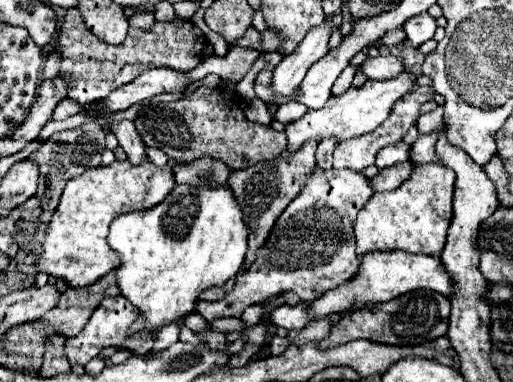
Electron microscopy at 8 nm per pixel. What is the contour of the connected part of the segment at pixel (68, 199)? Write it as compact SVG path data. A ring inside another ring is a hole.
M128 159L114 161L108 167L92 167L70 179L46 229L46 239L42 243L44 251L38 257L38 271L66 279L70 287L92 285L120 263L120 259L116 259L116 251L112 251L106 243L110 221L120 213L136 211L136 207L158 205L172 187L172 167L158 167L148 159L140 165L132 165ZM58 231L64 231L64 241L58 241Z

